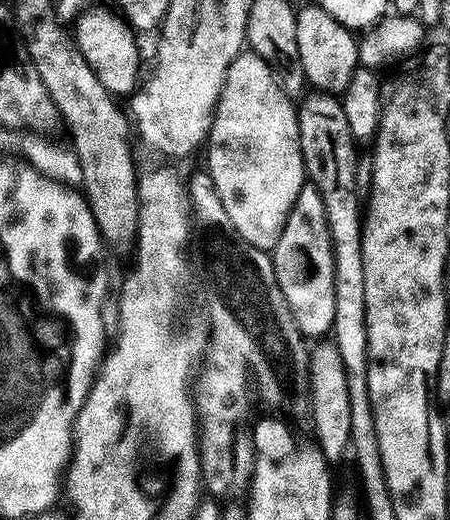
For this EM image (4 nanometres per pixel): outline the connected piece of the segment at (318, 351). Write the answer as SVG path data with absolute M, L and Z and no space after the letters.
M318 340L315 347L310 348L308 354L308 400L309 416L313 423L314 440L329 463L340 459L346 452L350 442L349 429L349 391L344 362L334 340Z

